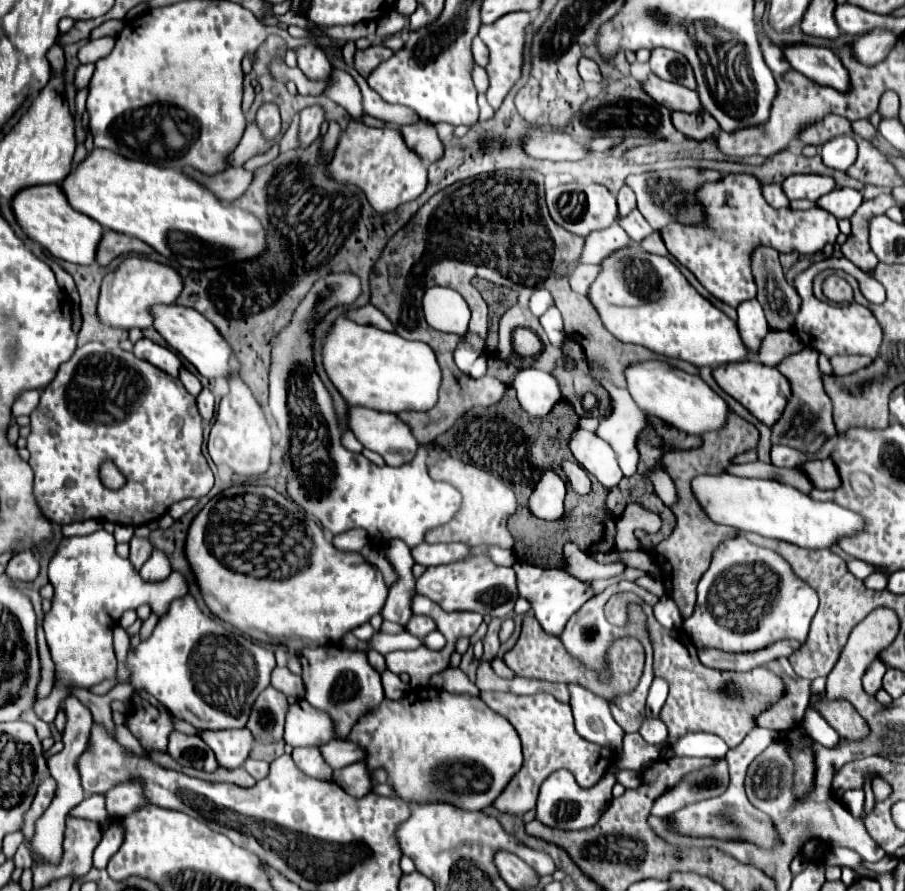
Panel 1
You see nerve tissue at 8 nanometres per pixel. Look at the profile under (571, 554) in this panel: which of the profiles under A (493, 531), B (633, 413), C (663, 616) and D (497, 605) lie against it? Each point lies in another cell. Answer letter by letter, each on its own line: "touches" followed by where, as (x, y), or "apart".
A: apart
B: apart
C: apart
D: apart

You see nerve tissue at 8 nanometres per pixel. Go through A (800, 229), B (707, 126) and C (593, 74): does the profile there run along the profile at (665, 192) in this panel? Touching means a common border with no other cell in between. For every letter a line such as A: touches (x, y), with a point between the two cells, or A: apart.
A: touches (698, 205)
B: apart
C: apart

